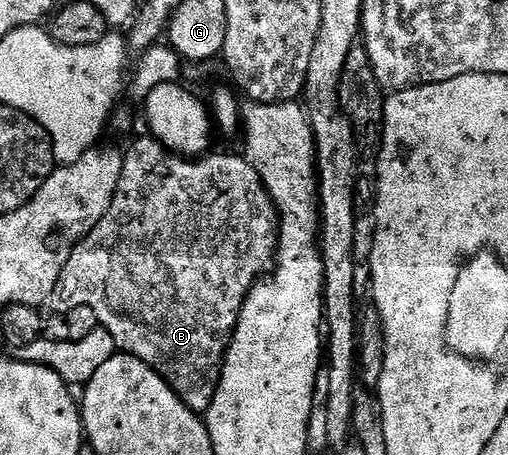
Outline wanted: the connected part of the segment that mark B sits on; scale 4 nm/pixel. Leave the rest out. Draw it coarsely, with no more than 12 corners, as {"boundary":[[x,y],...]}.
{"boundary":[[143,135],[51,308],[207,414],[278,214]]}

